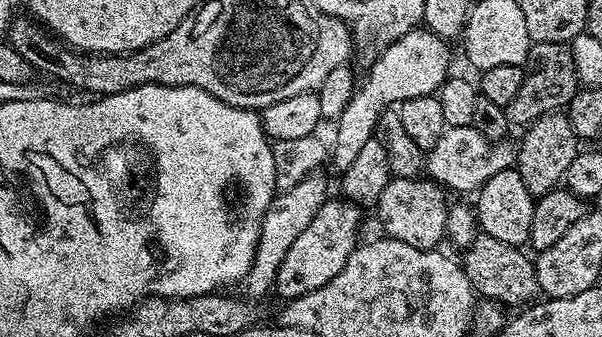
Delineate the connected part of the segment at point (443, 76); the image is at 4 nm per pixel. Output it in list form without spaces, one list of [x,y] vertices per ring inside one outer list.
[[[418,26],[413,31],[403,34],[391,46],[387,46],[381,55],[368,67],[369,77],[360,83],[357,92],[347,102],[347,110],[335,121],[337,137],[333,140],[333,160],[338,169],[351,166],[358,157],[359,150],[367,140],[375,136],[379,128],[382,112],[390,106],[400,105],[407,98],[432,96],[445,83],[450,75],[450,45],[434,32]]]

